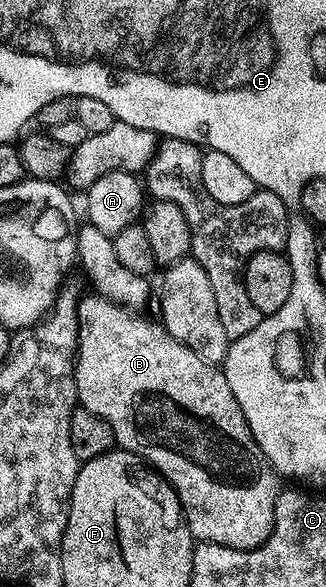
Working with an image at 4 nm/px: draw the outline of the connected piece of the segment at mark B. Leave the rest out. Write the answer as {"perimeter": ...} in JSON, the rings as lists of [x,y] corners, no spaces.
{"perimeter":[[[81,295],[76,305],[76,314],[80,320],[80,335],[76,339],[74,371],[76,374],[76,399],[79,407],[90,410],[90,414],[98,414],[98,418],[102,418],[102,422],[110,422],[110,430],[114,430],[117,445],[123,451],[139,456],[145,464],[151,466],[167,480],[180,500],[180,511],[184,514],[184,523],[187,524],[197,541],[242,549],[256,548],[259,544],[264,544],[272,532],[274,506],[278,494],[282,491],[282,480],[272,468],[271,462],[259,449],[258,442],[255,441],[254,434],[251,433],[250,426],[247,425],[246,418],[243,417],[242,409],[238,406],[238,399],[234,398],[234,393],[230,390],[230,383],[226,380],[223,370],[217,365],[202,362],[202,358],[198,358],[198,354],[194,354],[194,350],[182,346],[182,342],[175,340],[165,330],[163,323],[157,322],[155,319],[153,319],[154,321],[147,320],[143,316],[145,314],[143,311],[125,308],[123,304],[116,304],[104,296]]]}

